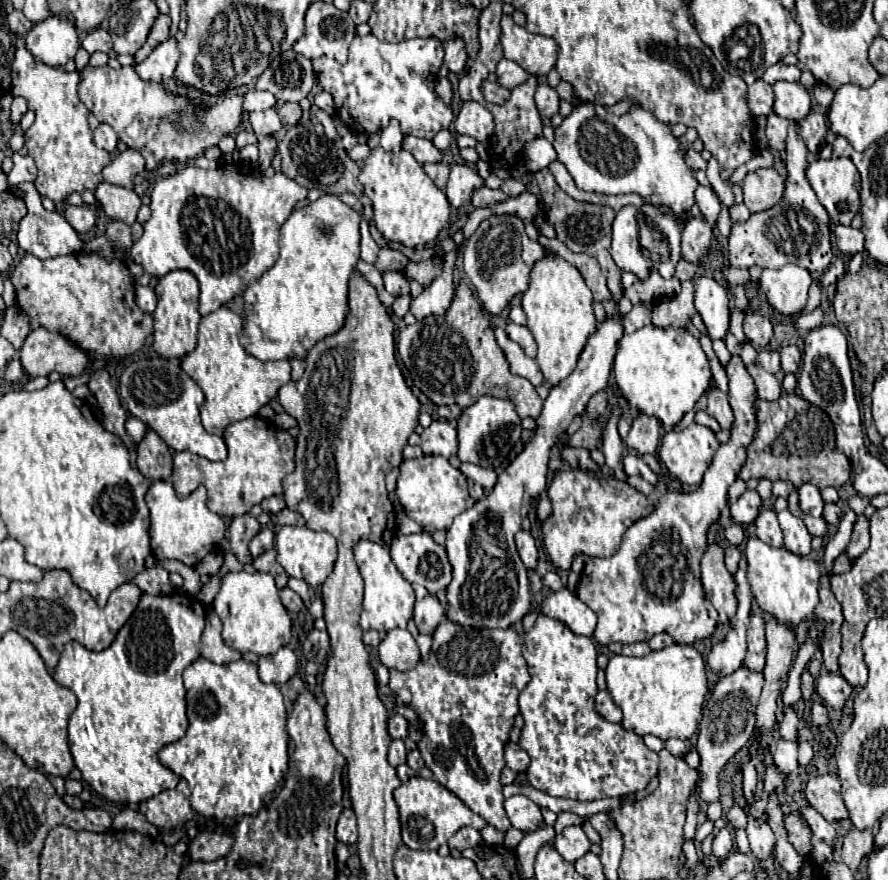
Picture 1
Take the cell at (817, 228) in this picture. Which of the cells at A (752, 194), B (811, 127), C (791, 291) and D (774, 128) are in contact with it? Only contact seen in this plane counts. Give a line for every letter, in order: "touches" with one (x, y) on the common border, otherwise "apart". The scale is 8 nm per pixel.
A: touches (776, 203)
B: touches (803, 140)
C: touches (791, 263)
D: touches (787, 136)

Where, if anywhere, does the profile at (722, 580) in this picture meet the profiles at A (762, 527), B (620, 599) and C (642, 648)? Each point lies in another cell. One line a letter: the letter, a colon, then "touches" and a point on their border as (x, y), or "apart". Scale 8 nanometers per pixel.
A: apart
B: touches (703, 588)
C: apart

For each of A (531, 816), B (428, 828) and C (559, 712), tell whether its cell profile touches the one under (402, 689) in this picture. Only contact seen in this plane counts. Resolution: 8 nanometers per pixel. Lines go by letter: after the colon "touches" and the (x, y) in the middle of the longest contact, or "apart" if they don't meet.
A: touches (506, 813)
B: touches (461, 800)
C: touches (527, 671)

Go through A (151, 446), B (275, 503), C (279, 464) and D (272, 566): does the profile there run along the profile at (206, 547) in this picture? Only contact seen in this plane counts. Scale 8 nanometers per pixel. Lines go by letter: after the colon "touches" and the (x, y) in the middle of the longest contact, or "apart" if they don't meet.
A: touches (161, 480)
B: apart
C: touches (192, 492)
D: apart

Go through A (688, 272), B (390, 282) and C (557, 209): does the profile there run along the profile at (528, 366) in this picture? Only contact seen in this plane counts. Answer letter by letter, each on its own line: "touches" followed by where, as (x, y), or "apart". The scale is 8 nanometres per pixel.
A: apart
B: apart
C: apart

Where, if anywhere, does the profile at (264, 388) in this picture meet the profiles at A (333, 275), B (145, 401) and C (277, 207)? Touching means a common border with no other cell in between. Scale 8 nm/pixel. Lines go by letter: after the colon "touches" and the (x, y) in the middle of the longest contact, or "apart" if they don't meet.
A: touches (252, 354)
B: touches (202, 399)
C: touches (213, 310)

